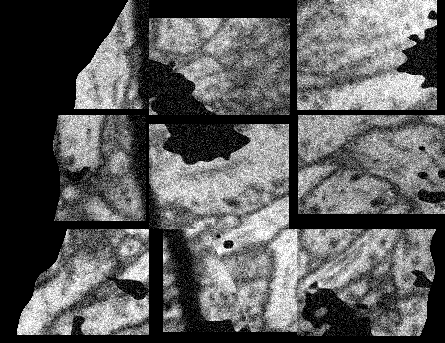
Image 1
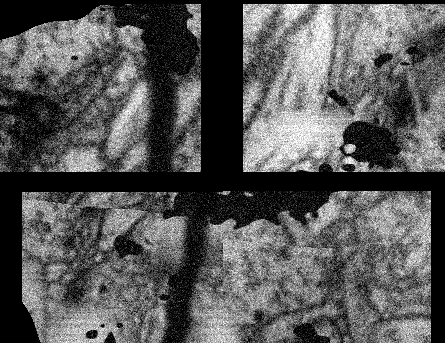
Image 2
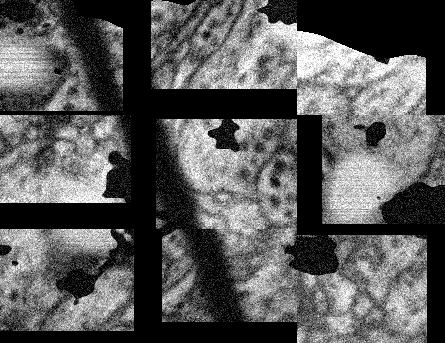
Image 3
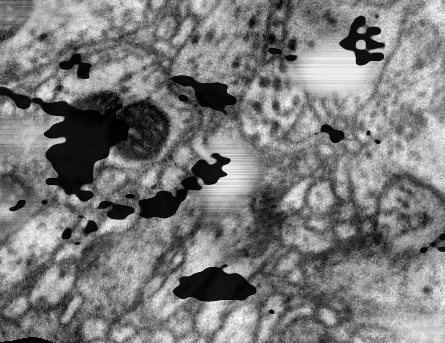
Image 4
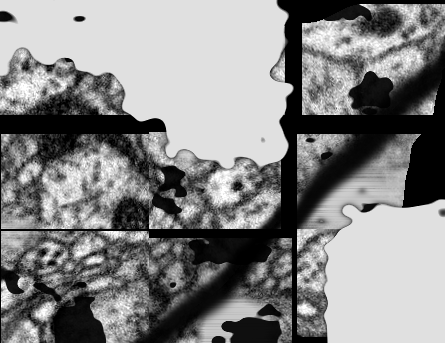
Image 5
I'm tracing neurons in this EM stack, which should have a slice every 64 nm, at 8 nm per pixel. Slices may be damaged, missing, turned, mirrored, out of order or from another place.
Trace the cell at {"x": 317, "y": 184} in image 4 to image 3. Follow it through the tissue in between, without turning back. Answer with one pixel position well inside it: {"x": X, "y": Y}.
{"x": 342, "y": 290}

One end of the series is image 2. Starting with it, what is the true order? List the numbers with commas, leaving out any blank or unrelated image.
2, 1, 5, 3, 4

